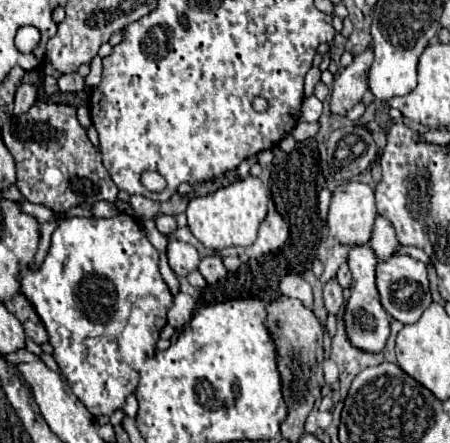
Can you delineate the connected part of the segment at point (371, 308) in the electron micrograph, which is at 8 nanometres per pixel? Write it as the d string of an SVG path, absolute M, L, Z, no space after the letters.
M368 245L352 247L348 255L348 265L350 265L354 281L350 287L350 299L346 301L346 309L344 309L344 329L352 347L366 353L380 353L390 335L390 315L382 309L382 303L378 301L378 291L376 291L376 271L374 271L376 263L378 259Z

